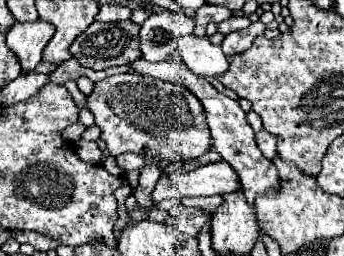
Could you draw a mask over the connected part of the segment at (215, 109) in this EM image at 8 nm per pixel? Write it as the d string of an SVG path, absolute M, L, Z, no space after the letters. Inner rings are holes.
M139 57L135 63L131 63L131 69L135 73L141 73L141 75L149 75L149 77L159 77L163 81L181 83L181 85L185 85L201 101L201 105L205 107L205 117L207 117L209 129L211 129L213 149L221 155L221 159L225 159L227 163L231 163L231 167L237 171L241 183L243 183L245 199L249 203L253 203L259 195L275 195L275 191L279 191L277 167L271 161L267 161L263 157L263 153L259 151L259 147L255 143L255 131L247 123L245 111L241 109L241 105L235 99L229 99L227 95L219 93L207 79L191 73L185 63L177 63L177 61L149 63L149 61L145 61L145 59Z

